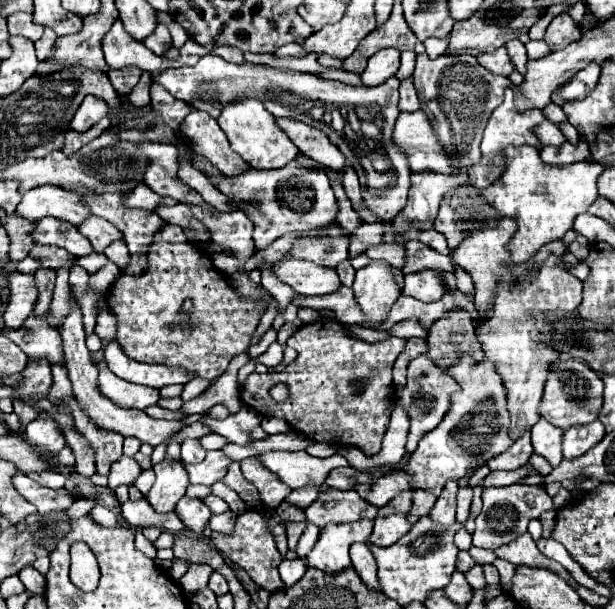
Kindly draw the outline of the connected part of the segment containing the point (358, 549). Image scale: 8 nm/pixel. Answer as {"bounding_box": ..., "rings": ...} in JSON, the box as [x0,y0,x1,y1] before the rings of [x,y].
{"bounding_box":[350,543,380,591],"rings":[[[354,543],[354,545],[350,547],[350,559],[352,559],[352,567],[358,571],[358,575],[362,577],[362,581],[364,581],[368,587],[380,591],[378,577],[376,577],[378,565],[376,565],[376,559],[374,559],[370,547],[368,547],[366,543]]]}

